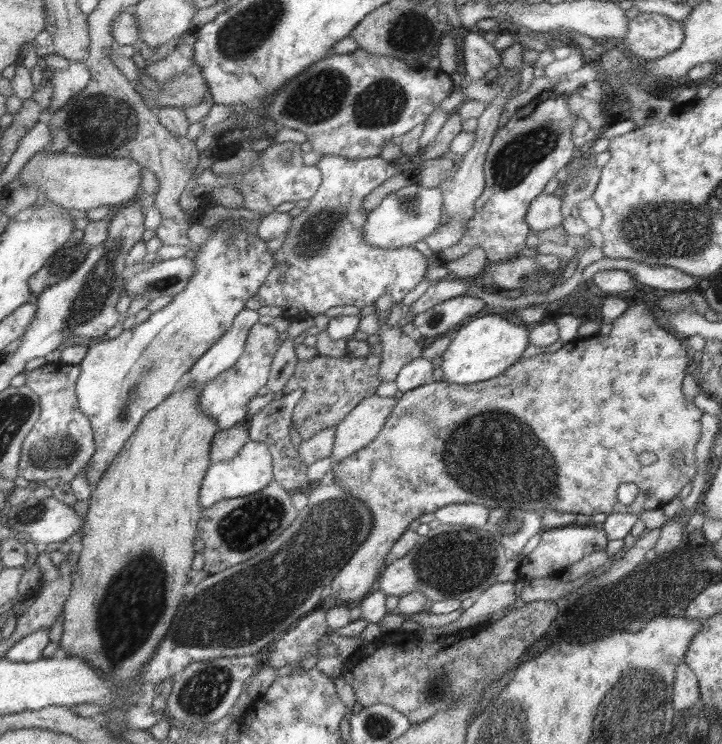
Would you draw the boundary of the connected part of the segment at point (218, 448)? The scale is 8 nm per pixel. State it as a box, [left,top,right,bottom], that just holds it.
[209,424,248,462]

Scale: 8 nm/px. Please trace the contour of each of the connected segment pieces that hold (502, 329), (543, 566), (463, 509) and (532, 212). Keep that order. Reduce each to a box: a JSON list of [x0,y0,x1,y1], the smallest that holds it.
[[440,313,529,385],[518,524,608,579],[434,504,489,527],[525,193,562,234]]

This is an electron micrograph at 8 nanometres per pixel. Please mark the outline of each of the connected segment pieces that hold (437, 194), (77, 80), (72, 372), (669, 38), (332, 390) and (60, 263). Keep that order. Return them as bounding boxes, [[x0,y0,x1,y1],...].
[[363,184,442,250],[43,60,90,118],[17,362,95,482],[619,12,683,60],[281,353,382,440],[27,238,90,298]]

